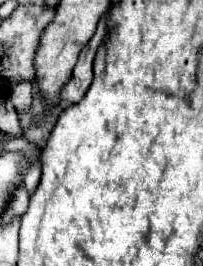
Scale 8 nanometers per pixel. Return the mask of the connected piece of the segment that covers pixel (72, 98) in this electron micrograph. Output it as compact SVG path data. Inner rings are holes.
M103 16L101 22L99 22L99 26L97 26L97 32L93 34L93 38L89 40L89 44L79 54L79 60L77 60L77 66L73 70L73 76L67 82L67 86L61 90L61 100L77 104L85 96L85 92L89 90L89 86L93 82L95 52L101 46L101 42L105 40L105 34L107 34L107 26L105 26L105 16Z

